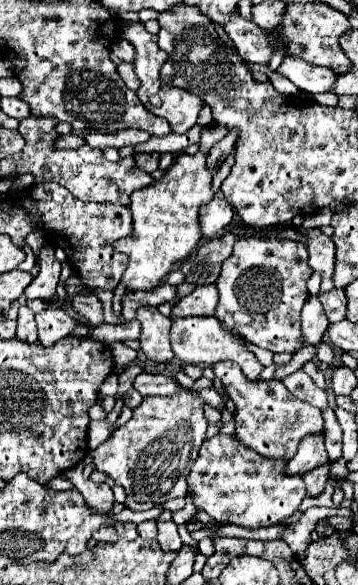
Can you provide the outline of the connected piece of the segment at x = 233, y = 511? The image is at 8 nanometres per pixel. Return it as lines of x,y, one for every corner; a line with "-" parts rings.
216,435
200,447
200,455
188,477
188,489
194,493
194,505
220,523
228,521
246,529
270,527
294,515
306,497
302,477
286,475
284,467
286,461
260,457
230,435

